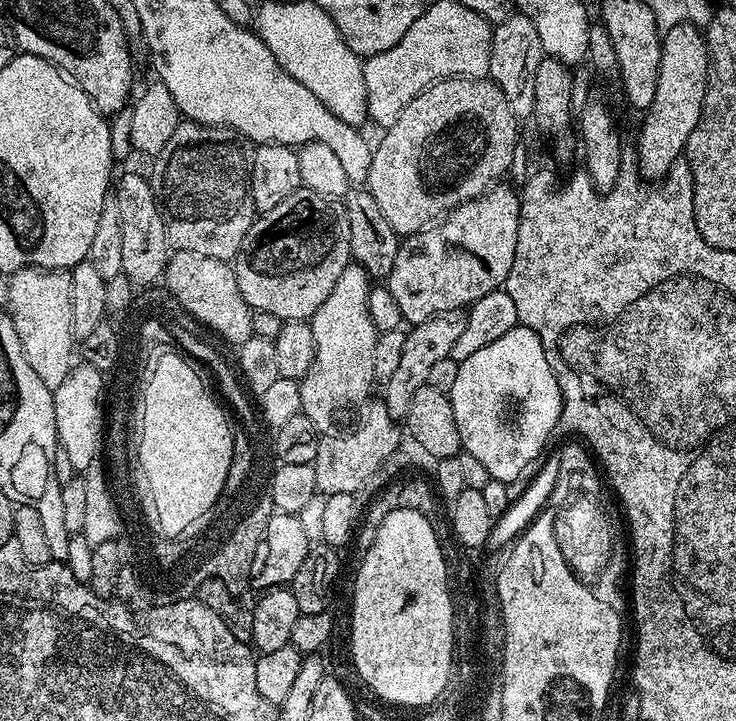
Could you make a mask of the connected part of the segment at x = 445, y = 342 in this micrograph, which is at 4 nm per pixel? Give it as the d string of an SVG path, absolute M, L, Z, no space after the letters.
M441 314L407 329L402 346L402 359L394 369L394 374L390 374L390 378L382 384L382 399L393 420L400 422L407 417L411 399L423 384L427 384L428 375L435 363L442 362L442 358L452 355L454 342L458 342L458 334L462 334L464 325L463 319L455 320L456 318L452 314Z

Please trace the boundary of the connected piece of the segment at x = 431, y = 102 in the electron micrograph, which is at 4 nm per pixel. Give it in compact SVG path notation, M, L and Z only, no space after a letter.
M455 76L453 80L439 80L425 92L419 92L398 114L389 128L383 129L384 137L372 150L372 161L366 187L378 202L386 222L403 238L422 232L453 212L459 204L477 200L493 184L503 181L514 158L518 118L510 110L510 102L498 90L491 79L469 80L466 76Z

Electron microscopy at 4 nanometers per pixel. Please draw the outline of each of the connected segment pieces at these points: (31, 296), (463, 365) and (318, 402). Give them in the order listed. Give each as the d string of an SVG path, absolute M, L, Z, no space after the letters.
M23 268L9 275L10 298L6 311L18 330L26 359L46 386L55 390L66 382L74 363L74 337L72 334L72 277L67 271L51 268Z
M523 326L511 328L498 338L498 342L490 342L490 346L459 361L458 378L450 399L463 451L474 454L474 458L486 466L491 479L505 482L518 479L532 463L535 465L541 459L540 451L547 446L552 431L557 431L560 412L564 409L564 399L554 378L554 370L550 370L550 362L546 362L542 342L534 330Z
M349 262L346 270L334 282L326 302L318 306L311 318L314 330L314 366L299 381L302 402L300 410L310 422L314 422L316 431L328 434L336 424L336 412L348 408L351 404L363 405L369 399L374 374L374 342L377 338L374 322L370 322L368 295L374 287L370 273L362 264Z

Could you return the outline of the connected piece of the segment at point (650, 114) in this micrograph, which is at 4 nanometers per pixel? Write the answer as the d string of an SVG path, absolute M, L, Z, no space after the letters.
M679 24L667 29L660 49L658 90L654 93L654 102L643 113L644 125L640 128L640 137L634 141L640 175L652 182L663 178L670 166L683 157L690 134L698 126L708 89L708 42L697 25Z

